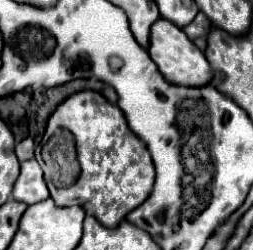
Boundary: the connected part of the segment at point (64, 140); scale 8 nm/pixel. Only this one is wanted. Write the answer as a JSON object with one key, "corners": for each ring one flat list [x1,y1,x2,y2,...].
{"corners":[[95,90,75,92,55,108,34,153,35,160,49,178,47,188,55,204,79,204,89,216,95,216,107,228,115,228,149,196,153,188,155,168,151,154,147,152,145,144,129,130,123,112]]}

